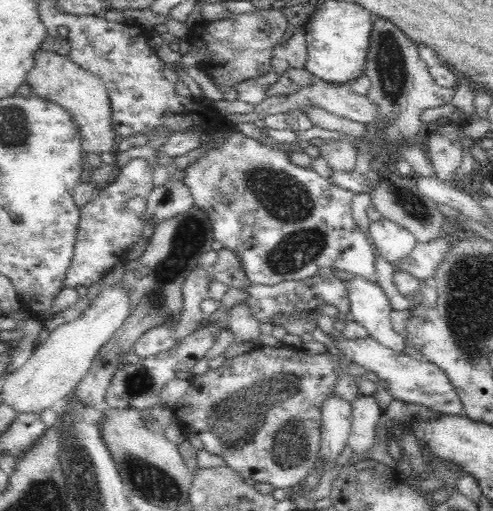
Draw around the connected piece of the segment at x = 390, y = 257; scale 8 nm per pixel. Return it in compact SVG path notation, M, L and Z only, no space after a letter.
M388 219L370 222L370 235L376 252L392 266L408 258L417 245L416 238L406 228Z

